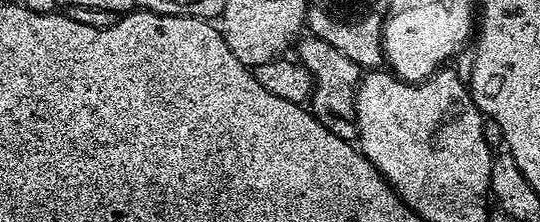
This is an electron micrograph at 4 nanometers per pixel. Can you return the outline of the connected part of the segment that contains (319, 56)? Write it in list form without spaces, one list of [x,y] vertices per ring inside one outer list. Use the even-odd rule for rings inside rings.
[[[313,36],[299,37],[296,42],[297,48],[297,61],[306,66],[314,77],[314,92],[310,95],[308,103],[310,113],[316,116],[316,120],[320,120],[320,124],[324,124],[324,128],[328,128],[328,132],[336,132],[336,136],[347,140],[357,139],[356,96],[363,71],[348,56],[338,52],[322,39]]]

